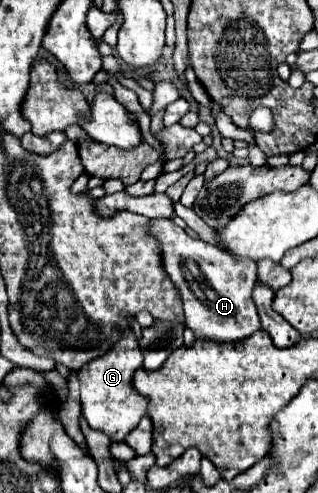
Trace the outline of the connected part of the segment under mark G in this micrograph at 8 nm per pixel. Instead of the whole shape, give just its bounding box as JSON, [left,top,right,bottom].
[77,331,147,443]

